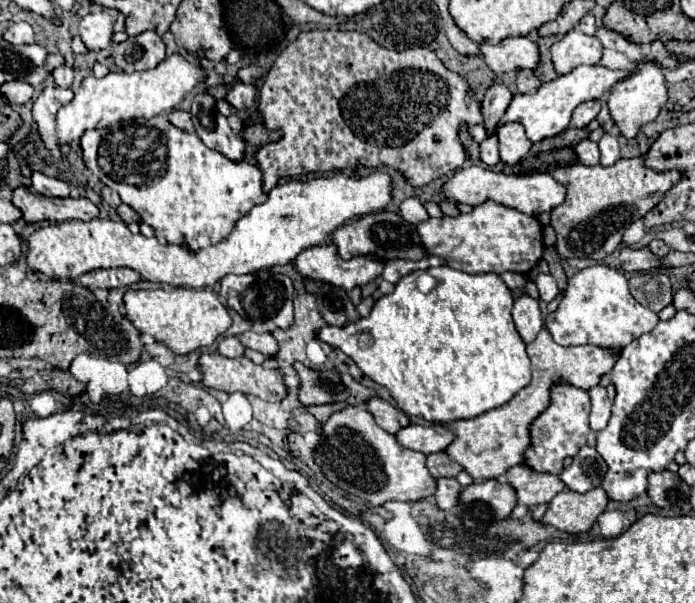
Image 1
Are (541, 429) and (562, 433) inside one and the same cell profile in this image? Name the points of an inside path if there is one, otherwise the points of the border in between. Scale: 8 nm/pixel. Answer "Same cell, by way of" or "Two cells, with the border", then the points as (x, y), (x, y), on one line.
Same cell, by way of (551, 430)

